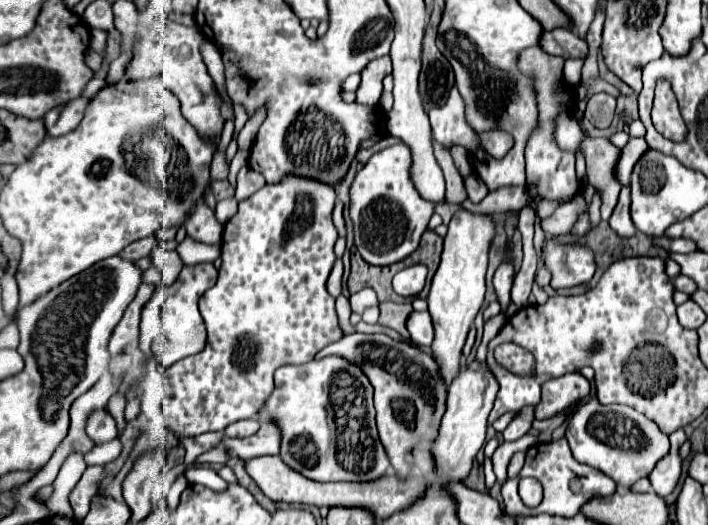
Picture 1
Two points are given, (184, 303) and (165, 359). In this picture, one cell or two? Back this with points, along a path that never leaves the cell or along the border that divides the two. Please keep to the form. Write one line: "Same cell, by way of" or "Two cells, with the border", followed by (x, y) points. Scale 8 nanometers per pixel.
Same cell, by way of (180, 332)

